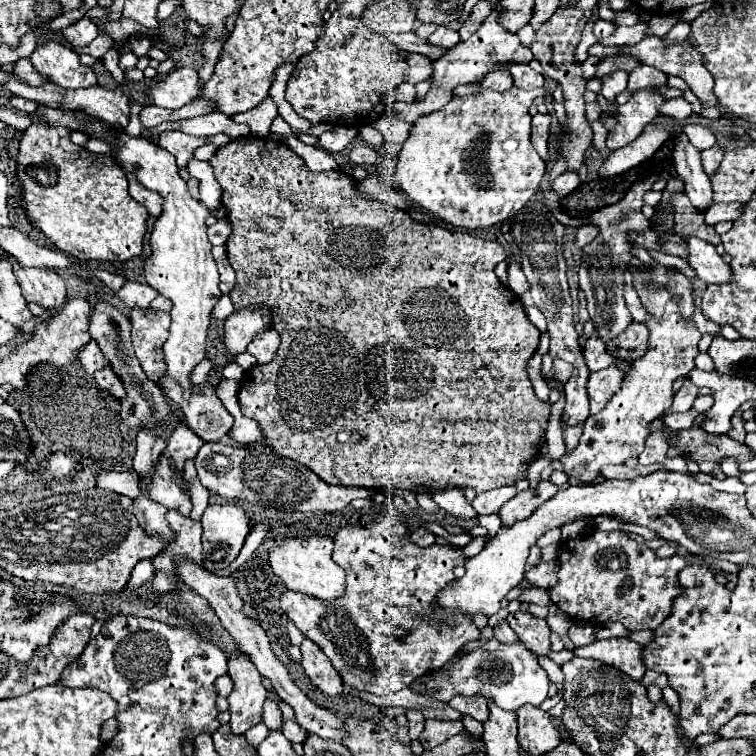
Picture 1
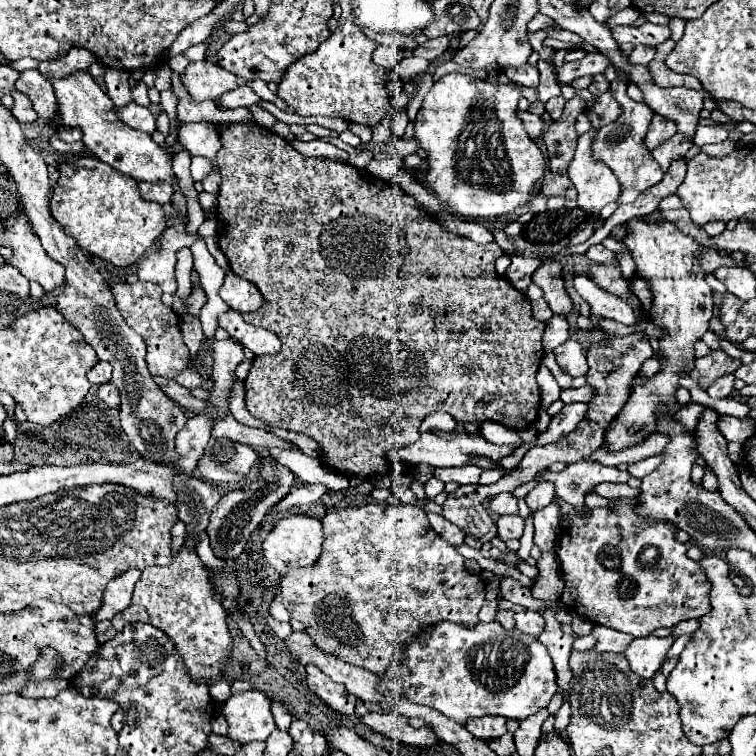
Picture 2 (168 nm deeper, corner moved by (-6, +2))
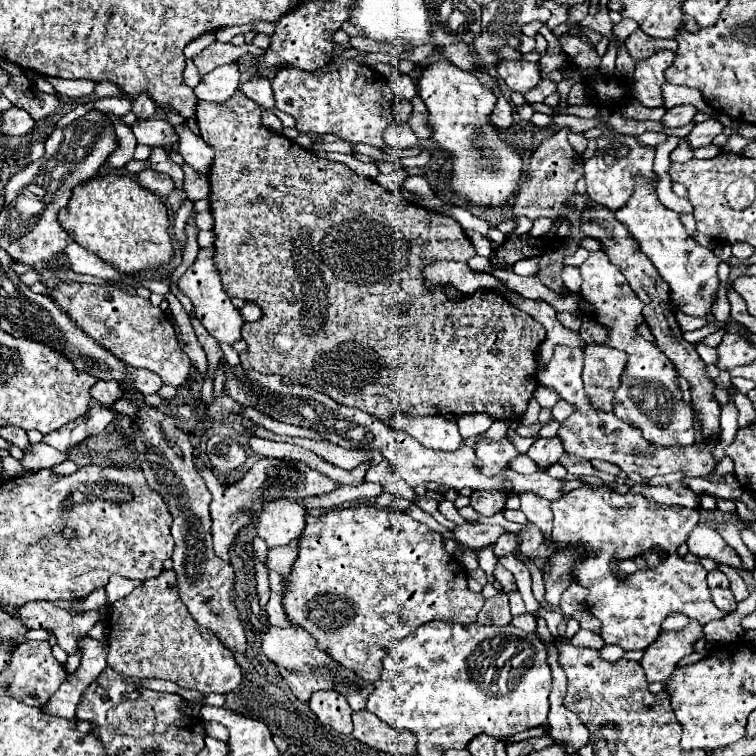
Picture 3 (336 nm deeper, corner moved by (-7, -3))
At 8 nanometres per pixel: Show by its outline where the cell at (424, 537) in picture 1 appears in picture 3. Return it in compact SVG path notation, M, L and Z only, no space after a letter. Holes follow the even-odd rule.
M464 524L452 530L454 540L460 542L464 548L484 548L498 540L504 534L502 526L484 526L484 524Z

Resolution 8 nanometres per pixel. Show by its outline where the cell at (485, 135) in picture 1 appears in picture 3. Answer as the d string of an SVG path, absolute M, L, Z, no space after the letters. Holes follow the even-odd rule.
M438 60L422 72L418 94L428 108L432 142L452 160L450 188L476 206L496 208L506 204L506 200L516 192L524 172L520 152L506 142L490 122L498 98L484 88L476 76L460 70L448 60Z

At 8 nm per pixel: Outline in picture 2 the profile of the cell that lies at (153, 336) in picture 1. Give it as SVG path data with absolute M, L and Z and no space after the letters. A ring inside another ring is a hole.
M119 281L119 283L109 283L109 287L113 291L113 299L115 299L115 305L119 307L119 313L123 315L127 325L143 337L147 345L145 359L147 359L147 367L151 375L175 379L183 369L187 369L191 355L189 355L187 345L183 343L177 313L161 301L163 291L153 283L141 283L141 281L137 283Z

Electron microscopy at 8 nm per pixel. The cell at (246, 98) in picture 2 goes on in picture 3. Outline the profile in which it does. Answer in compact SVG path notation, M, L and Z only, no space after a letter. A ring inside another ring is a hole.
M258 78L258 80L246 80L240 90L250 98L254 100L258 106L266 108L266 110L274 110L276 108L276 100L274 100L274 94L272 94L272 88L270 88L270 82L266 78Z

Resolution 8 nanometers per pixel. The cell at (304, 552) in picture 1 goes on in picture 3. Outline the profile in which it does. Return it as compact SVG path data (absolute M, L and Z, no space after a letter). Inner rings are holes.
M276 500L264 506L264 512L258 516L258 536L268 548L288 546L302 538L306 518L308 514L302 504L292 500Z

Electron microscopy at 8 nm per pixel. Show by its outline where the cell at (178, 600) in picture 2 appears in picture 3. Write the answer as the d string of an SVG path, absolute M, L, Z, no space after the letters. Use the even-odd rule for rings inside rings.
M164 570L158 578L146 580L124 600L118 600L106 626L110 648L108 666L124 676L164 678L182 688L200 690L202 694L228 694L240 684L242 674L234 654L214 632L196 624L188 608L182 604L174 570Z

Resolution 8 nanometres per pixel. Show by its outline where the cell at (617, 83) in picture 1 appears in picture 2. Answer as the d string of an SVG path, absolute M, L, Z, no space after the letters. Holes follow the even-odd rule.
M591 129L589 133L585 133L583 137L579 137L579 143L577 143L577 151L575 151L575 159L571 161L571 165L569 165L569 179L571 179L571 183L577 187L577 191L579 191L579 199L577 199L577 205L579 205L579 209L583 209L585 213L587 213L587 223L584 230L577 232L575 239L573 239L573 245L577 245L577 243L583 243L587 239L589 239L595 231L595 227L593 227L593 223L599 219L599 213L601 213L601 209L607 205L607 203L611 203L611 201L615 201L617 197L619 197L619 191L621 191L621 187L619 187L619 181L615 179L615 175L611 173L611 169L605 165L605 163L601 163L601 161L595 161L593 157L591 157L591 139L593 139L593 135L595 135L597 131L595 129Z

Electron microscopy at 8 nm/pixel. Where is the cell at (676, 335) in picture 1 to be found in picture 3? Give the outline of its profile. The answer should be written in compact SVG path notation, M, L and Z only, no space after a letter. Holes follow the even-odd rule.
M636 180L636 192L632 198L614 212L616 220L628 228L640 250L656 266L658 274L670 284L670 306L676 312L684 312L696 318L708 318L720 286L719 260L710 246L700 246L692 240L678 220L674 210L668 210L656 196L656 188L650 180Z

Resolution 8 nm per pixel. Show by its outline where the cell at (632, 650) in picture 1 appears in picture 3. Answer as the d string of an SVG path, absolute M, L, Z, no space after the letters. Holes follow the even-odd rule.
M692 622L678 632L662 632L656 642L644 650L644 658L640 660L646 680L666 682L680 658L692 654L692 644L702 636L702 626Z

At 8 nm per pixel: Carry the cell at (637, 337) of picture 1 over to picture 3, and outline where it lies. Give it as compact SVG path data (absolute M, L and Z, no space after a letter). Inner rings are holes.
M588 344L584 348L584 390L590 406L600 412L614 410L614 394L628 356L608 344Z

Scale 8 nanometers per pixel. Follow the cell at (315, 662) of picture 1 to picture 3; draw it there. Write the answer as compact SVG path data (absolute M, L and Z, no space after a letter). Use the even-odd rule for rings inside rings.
M320 690L312 694L308 704L322 724L332 726L342 734L352 732L352 708L342 694L332 690Z

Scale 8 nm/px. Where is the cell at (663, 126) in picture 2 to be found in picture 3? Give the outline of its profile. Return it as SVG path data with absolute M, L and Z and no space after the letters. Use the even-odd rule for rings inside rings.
M674 106L674 108L668 108L666 114L662 116L662 126L668 128L668 130L686 126L686 124L692 122L694 114L696 114L694 106Z

